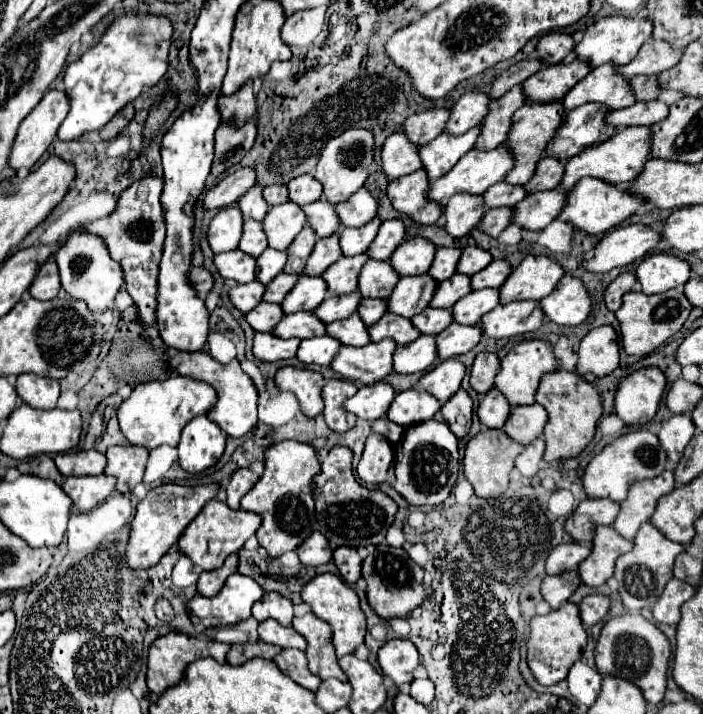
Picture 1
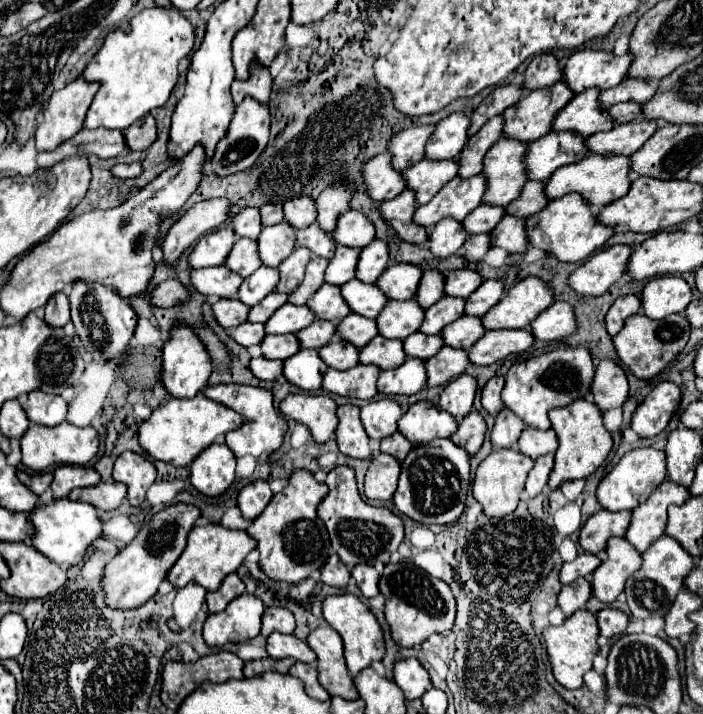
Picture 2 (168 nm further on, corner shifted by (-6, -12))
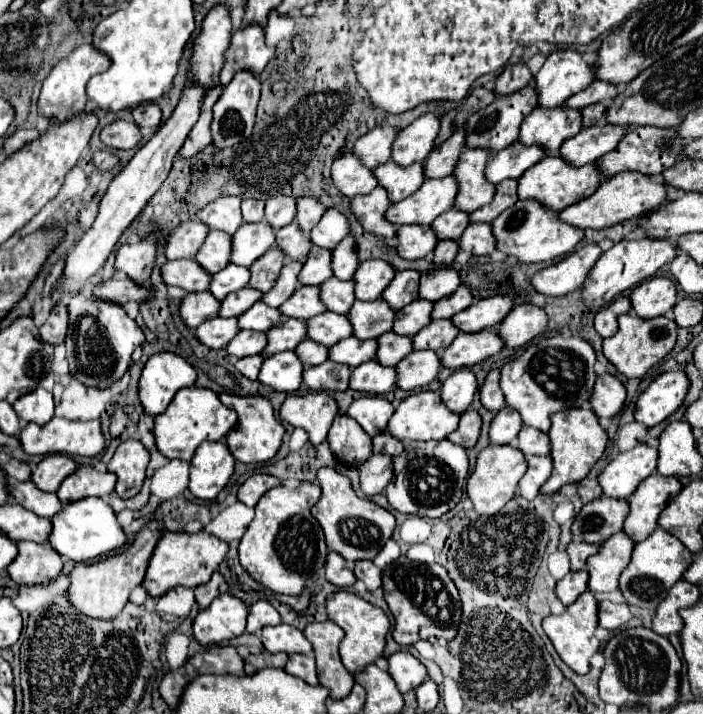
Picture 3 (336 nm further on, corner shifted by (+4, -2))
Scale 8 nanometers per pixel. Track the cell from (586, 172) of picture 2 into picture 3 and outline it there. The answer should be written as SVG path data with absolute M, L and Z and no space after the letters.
M544 156L538 164L534 164L532 168L528 168L522 178L518 180L518 198L526 200L526 198L534 198L538 202L542 202L544 206L560 212L566 206L594 194L594 190L606 180L606 176L602 174L602 170L598 168L598 164L586 164L586 166L572 166L570 162L566 162L562 156Z

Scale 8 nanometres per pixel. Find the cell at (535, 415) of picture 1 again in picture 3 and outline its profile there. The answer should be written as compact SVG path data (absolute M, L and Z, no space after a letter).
M522 426L518 432L518 440L516 446L526 454L526 456L534 456L534 454L548 454L550 452L550 440L546 432L540 432L536 428L530 426Z

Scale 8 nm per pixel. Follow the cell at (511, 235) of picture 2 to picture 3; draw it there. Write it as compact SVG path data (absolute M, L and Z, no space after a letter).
M488 222L470 224L458 242L462 250L470 250L476 256L492 254L496 250L496 238L492 232L492 224Z

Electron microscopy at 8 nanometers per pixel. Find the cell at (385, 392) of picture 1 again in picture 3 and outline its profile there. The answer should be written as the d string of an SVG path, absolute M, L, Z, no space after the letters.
M376 394L362 396L354 400L348 408L348 416L352 416L368 436L384 432L392 414L394 414L394 406L386 398Z

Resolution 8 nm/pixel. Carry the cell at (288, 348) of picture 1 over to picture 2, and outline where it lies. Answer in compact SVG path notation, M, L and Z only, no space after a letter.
M254 358L250 362L250 370L258 380L282 380L282 362L280 360L266 360L266 358Z

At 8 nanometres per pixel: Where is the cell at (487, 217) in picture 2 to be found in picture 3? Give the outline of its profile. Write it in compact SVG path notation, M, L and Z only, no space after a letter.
M452 208L444 214L440 214L434 222L432 222L432 228L436 230L438 238L444 240L444 238L460 238L462 236L462 230L470 224L470 214L468 212L462 212L458 208Z

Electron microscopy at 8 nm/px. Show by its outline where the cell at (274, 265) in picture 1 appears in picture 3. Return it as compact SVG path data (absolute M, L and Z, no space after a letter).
M230 264L224 270L220 270L218 274L212 276L210 282L210 292L222 300L226 298L230 292L244 288L250 282L250 268L246 266L238 266L238 264Z

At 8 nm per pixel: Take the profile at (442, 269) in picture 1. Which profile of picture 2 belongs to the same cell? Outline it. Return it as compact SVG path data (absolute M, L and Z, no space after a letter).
M428 270L420 278L414 300L420 304L420 308L428 310L442 298L442 294L444 294L444 274L440 274L438 270Z

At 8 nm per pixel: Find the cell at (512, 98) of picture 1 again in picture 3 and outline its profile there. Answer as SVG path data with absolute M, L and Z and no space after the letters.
M466 124L460 126L444 144L434 148L428 156L426 164L426 176L428 178L442 178L454 174L456 162L460 152L466 148Z

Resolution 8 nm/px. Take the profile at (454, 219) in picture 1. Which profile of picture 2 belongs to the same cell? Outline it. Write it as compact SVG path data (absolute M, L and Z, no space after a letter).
M444 218L434 228L428 230L428 250L436 258L448 258L464 246L466 238L468 238L468 234L464 232L464 228L458 220Z

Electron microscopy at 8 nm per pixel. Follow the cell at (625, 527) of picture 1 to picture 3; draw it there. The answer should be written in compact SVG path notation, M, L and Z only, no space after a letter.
M658 472L646 478L628 498L630 512L624 520L624 532L634 542L646 540L648 534L656 530L662 508L670 498L674 498L674 494L678 494L678 490L682 490L682 482L678 478L664 478Z

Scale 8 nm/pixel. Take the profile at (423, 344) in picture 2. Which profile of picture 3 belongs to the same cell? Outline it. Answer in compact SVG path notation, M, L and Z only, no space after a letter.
M386 332L378 336L378 354L376 360L386 366L396 366L414 350L410 336L400 336L396 332Z

